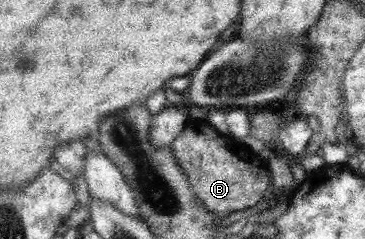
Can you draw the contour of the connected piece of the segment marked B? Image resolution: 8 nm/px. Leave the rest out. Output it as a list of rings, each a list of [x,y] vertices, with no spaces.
[[[189,115],[186,117],[185,125],[181,129],[181,133],[171,141],[169,150],[177,162],[180,170],[189,184],[189,190],[193,192],[193,198],[200,201],[200,204],[208,209],[210,213],[222,217],[229,215],[231,212],[251,207],[261,199],[267,185],[270,183],[268,165],[266,161],[260,160],[255,153],[248,148],[237,145],[227,136],[217,133],[207,121],[199,121],[191,119]]]

